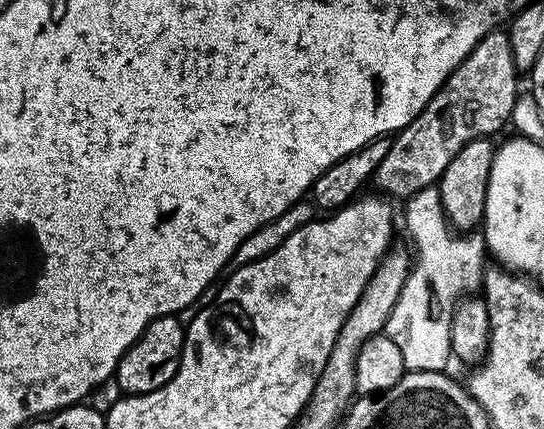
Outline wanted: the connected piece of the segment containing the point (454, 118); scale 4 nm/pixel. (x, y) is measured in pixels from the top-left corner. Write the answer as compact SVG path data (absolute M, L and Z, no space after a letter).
M486 33L473 51L449 75L449 79L429 99L427 106L409 124L394 134L389 155L381 159L373 178L380 194L388 198L412 197L417 191L430 189L453 163L453 155L479 137L490 138L511 120L519 97L520 70L513 63L513 47L507 33Z

